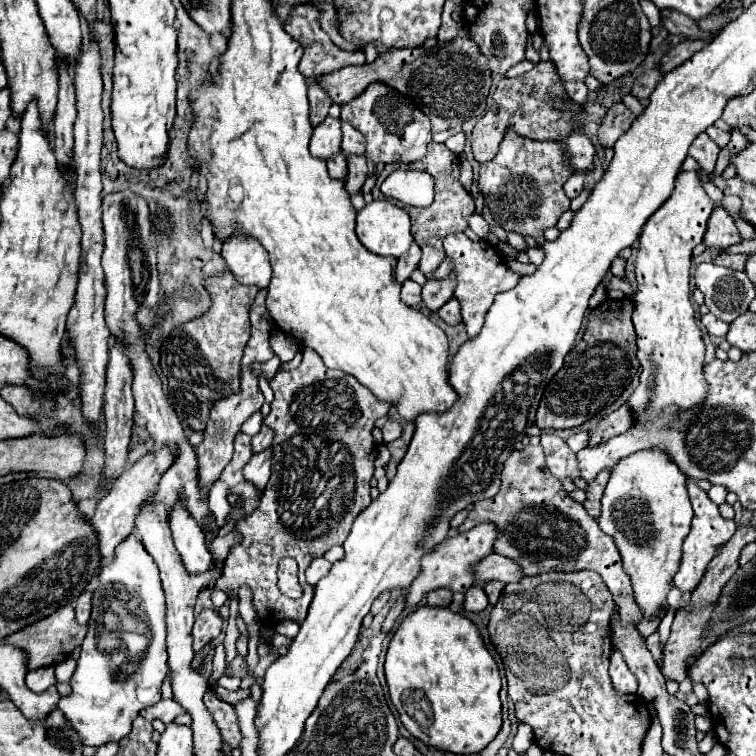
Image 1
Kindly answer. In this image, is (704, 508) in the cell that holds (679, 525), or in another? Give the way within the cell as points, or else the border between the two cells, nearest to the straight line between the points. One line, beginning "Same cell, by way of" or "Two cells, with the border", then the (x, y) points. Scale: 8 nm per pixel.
Two cells, with the border (673, 584), (675, 574), (679, 571), (682, 562), (683, 542), (690, 532), (694, 516), (686, 485), (688, 477)

